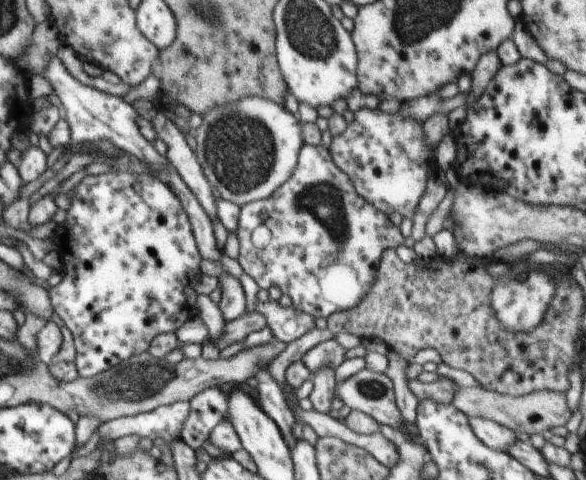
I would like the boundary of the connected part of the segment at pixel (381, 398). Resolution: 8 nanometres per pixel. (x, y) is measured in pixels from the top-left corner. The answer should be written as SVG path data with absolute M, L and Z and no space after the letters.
M361 370L347 380L335 382L333 396L351 411L363 412L380 425L403 428L401 412L395 402L394 385L385 373Z

